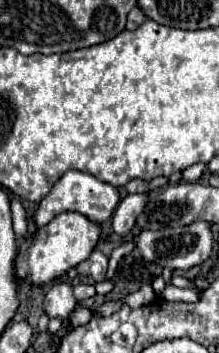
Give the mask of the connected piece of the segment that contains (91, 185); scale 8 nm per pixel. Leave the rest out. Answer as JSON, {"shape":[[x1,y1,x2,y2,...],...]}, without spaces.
{"shape":[[68,170,54,186,52,190,42,198,42,202,36,206,32,218,34,218,34,224,38,228,46,226,54,216,62,214,62,212,68,212,68,210,74,210,74,212,80,212,84,214,88,220,92,220,94,224,102,224,104,220,108,220,112,216,112,212,116,210,120,202,120,194,114,186,106,184,106,182,100,182,98,178,94,178,92,174,88,172,80,172,80,170]]}

